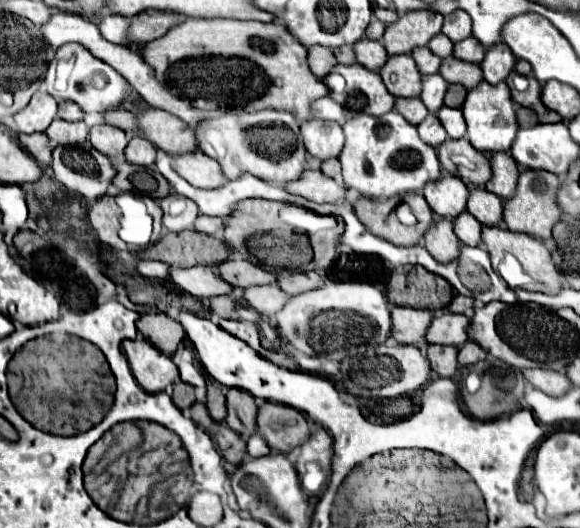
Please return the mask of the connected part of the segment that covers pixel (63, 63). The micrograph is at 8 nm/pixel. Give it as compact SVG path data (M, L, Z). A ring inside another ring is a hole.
M77 43L61 45L55 51L55 57L47 69L45 85L47 85L49 95L53 95L59 101L61 99L63 101L75 101L85 113L103 113L111 107L119 107L121 101L125 99L127 91L129 91L129 83L111 65L93 57L85 47L81 47ZM95 73L99 73L99 77L103 79L103 87L95 85L95 81L93 81Z

